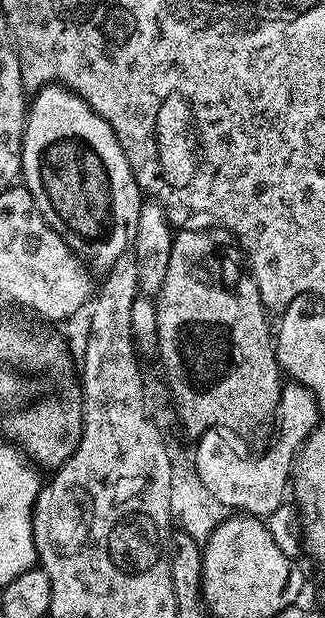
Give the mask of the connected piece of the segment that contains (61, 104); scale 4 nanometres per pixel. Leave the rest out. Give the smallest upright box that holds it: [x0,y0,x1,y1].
[21,86,144,270]

